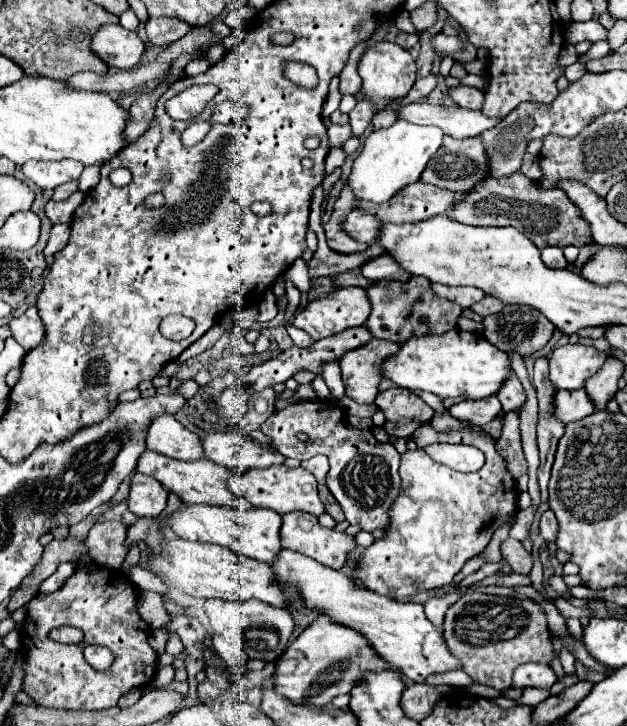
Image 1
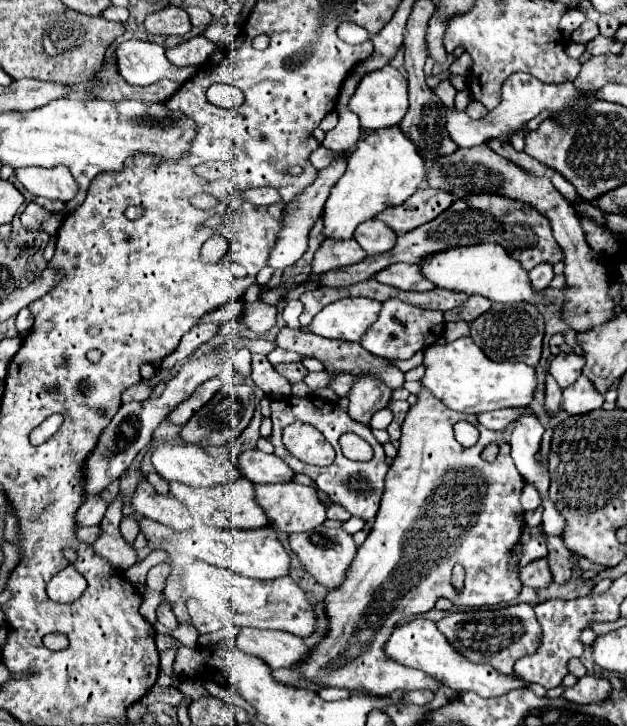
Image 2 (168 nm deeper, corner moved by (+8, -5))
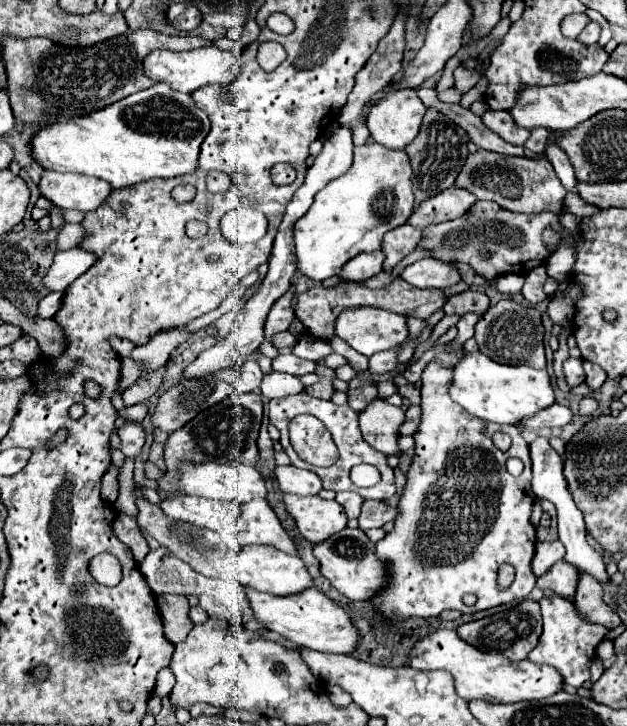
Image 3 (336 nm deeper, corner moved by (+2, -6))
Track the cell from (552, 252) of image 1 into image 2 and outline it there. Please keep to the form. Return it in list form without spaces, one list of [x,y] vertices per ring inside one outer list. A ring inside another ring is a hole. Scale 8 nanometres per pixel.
[[[538,264],[536,268],[532,268],[530,272],[530,282],[536,290],[544,290],[548,288],[550,280],[554,278],[554,266],[552,264]]]

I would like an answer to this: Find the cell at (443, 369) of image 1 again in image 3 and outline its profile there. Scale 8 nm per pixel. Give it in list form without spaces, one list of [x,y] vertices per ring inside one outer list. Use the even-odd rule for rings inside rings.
[[[466,353],[454,367],[454,381],[450,387],[452,399],[468,413],[504,425],[520,425],[540,409],[554,405],[554,389],[546,369],[534,369],[528,365],[500,365],[482,353]]]

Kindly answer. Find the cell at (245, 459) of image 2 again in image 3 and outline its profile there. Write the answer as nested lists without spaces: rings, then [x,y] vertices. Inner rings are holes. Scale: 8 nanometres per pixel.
[[[294,465],[276,467],[276,479],[282,493],[294,495],[318,495],[322,489],[322,481],[308,469],[298,469]]]

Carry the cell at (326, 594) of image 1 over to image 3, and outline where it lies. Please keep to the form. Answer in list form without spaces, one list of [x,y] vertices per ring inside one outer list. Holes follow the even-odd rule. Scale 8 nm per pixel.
[[[438,629],[432,631],[428,637],[418,641],[414,649],[410,651],[410,667],[420,671],[432,671],[442,669],[454,675],[456,693],[464,697],[466,701],[472,699],[484,699],[490,703],[518,703],[518,701],[532,701],[532,699],[544,699],[558,691],[562,691],[562,677],[558,669],[550,665],[536,665],[528,659],[512,663],[506,657],[482,653],[462,641],[456,631]]]

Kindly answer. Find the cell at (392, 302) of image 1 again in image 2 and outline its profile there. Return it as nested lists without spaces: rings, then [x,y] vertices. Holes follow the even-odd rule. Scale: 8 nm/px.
[[[392,298],[382,304],[376,324],[372,324],[372,328],[368,328],[368,332],[364,332],[360,344],[374,356],[380,356],[386,360],[396,360],[396,358],[406,360],[410,356],[414,356],[418,350],[424,350],[424,348],[436,344],[444,334],[444,324],[446,324],[444,312],[424,310],[424,308],[410,306],[402,300]]]

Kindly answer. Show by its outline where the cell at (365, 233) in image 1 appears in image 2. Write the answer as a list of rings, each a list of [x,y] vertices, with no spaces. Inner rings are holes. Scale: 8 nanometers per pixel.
[[[368,220],[360,224],[354,232],[354,238],[366,250],[368,256],[378,256],[388,252],[396,242],[396,234],[380,220]]]

